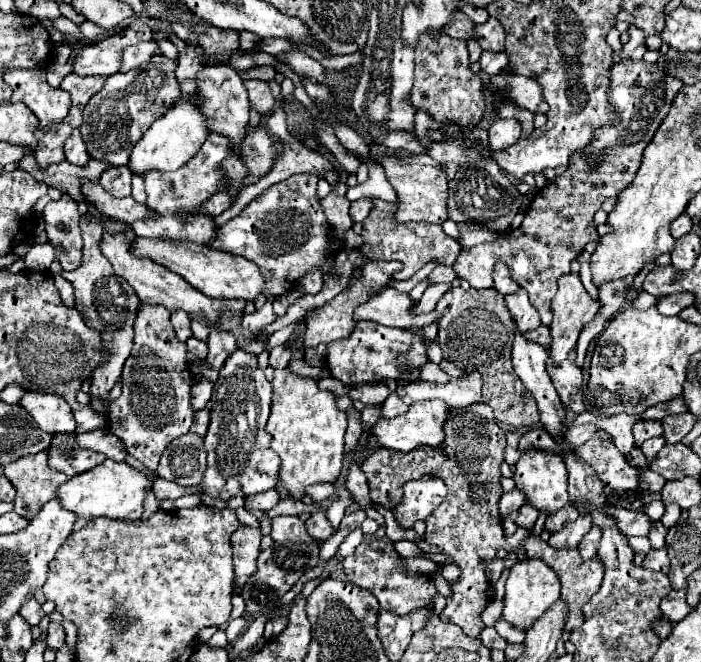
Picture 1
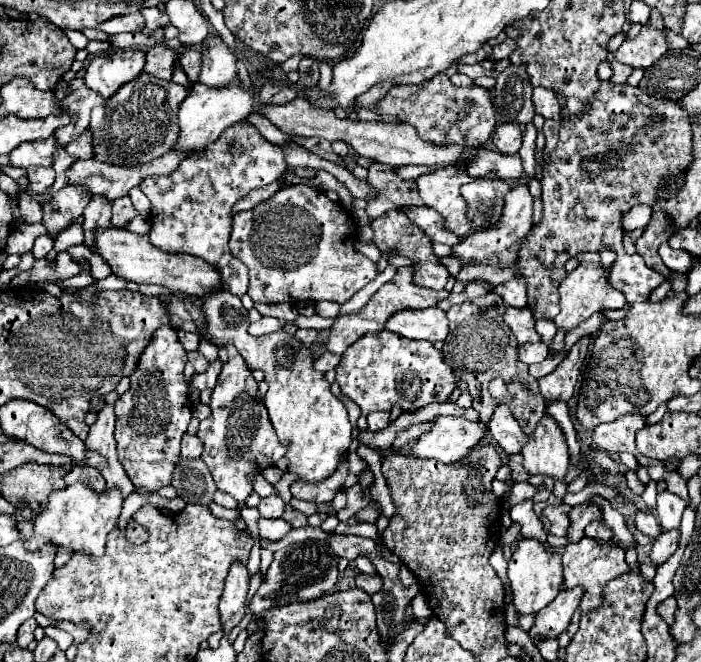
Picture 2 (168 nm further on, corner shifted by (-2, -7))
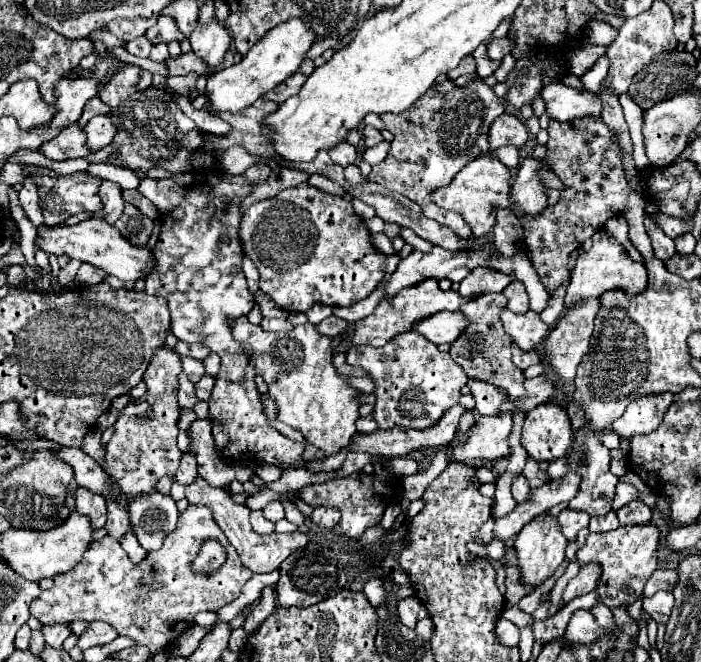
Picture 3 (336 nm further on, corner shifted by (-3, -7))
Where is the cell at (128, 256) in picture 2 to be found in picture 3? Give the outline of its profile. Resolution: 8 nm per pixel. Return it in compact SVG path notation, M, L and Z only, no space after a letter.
M88 219L78 225L60 225L44 235L36 237L36 245L46 253L68 255L70 259L78 259L90 263L98 269L104 269L108 275L114 275L122 281L138 281L146 279L148 273L156 267L156 259L148 245L132 245L126 237L120 237L120 231L114 225L108 225L104 219Z

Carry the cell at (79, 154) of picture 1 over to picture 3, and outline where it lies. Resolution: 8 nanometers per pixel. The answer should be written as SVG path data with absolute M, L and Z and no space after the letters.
M98 115L98 117L92 117L92 121L88 121L88 125L84 127L84 133L86 133L86 145L94 153L112 143L116 127L112 125L110 115Z

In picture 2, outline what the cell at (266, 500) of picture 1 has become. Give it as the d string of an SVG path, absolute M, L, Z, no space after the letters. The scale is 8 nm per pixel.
M269 495L269 497L263 497L261 503L259 503L259 513L265 517L265 519L275 519L275 517L281 517L283 511L285 511L285 503L279 495Z

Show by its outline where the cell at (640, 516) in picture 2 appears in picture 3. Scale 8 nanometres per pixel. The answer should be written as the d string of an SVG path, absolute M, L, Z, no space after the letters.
M634 499L628 505L624 505L622 509L616 511L620 525L648 525L652 519L652 511L646 503Z

